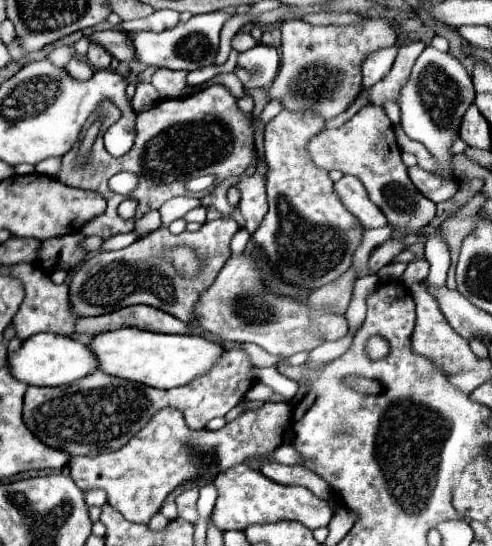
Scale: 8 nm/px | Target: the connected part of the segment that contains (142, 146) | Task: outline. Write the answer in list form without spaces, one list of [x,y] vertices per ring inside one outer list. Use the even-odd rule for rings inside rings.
[[[217,84],[217,86],[211,86],[211,88],[205,88],[205,90],[201,90],[201,92],[197,92],[197,94],[191,94],[191,96],[183,96],[183,98],[173,98],[173,100],[161,100],[161,102],[157,102],[157,104],[155,104],[155,106],[153,106],[153,108],[151,108],[151,110],[147,110],[147,112],[141,112],[141,114],[137,114],[137,140],[135,140],[135,144],[133,144],[133,148],[131,148],[131,150],[129,150],[129,152],[127,152],[127,154],[125,154],[125,156],[121,156],[121,158],[113,158],[113,156],[111,156],[111,154],[109,154],[109,152],[107,152],[107,150],[105,150],[105,146],[103,146],[103,132],[105,132],[105,130],[107,130],[107,128],[109,128],[109,126],[111,126],[111,124],[115,124],[115,122],[117,122],[117,120],[119,120],[119,118],[121,118],[121,112],[119,112],[119,108],[117,108],[117,106],[115,106],[115,104],[113,104],[113,102],[109,102],[109,100],[103,100],[103,102],[101,102],[101,104],[99,104],[99,108],[97,108],[97,112],[95,112],[95,114],[91,115],[88,118],[88,120],[86,121],[86,123],[84,124],[84,130],[87,130],[89,128],[89,124],[91,124],[91,122],[93,122],[93,120],[95,120],[95,118],[103,118],[103,126],[101,126],[101,132],[99,132],[99,136],[97,136],[97,138],[95,138],[95,142],[93,142],[93,154],[91,154],[91,160],[89,160],[89,162],[87,162],[87,166],[85,166],[85,168],[75,168],[75,166],[73,166],[73,160],[75,160],[75,152],[77,152],[77,146],[75,146],[75,148],[71,148],[71,150],[69,150],[69,152],[67,152],[67,154],[65,154],[65,156],[63,156],[63,160],[61,160],[61,170],[59,170],[59,174],[57,174],[57,178],[59,178],[59,180],[61,180],[61,182],[63,182],[63,184],[67,184],[67,186],[73,186],[73,188],[83,188],[83,190],[95,190],[95,192],[99,192],[99,194],[101,194],[101,196],[103,196],[103,198],[105,198],[105,200],[107,200],[107,212],[105,212],[105,214],[103,214],[103,216],[97,216],[97,218],[95,218],[95,220],[91,220],[91,222],[87,222],[87,224],[85,224],[85,226],[83,226],[83,228],[81,228],[81,232],[83,232],[83,234],[87,234],[87,236],[93,236],[93,234],[97,234],[97,236],[101,236],[101,238],[111,238],[111,236],[115,236],[115,234],[121,234],[121,232],[131,232],[131,230],[133,230],[133,228],[135,228],[135,222],[137,222],[137,220],[139,220],[139,218],[141,218],[141,216],[145,216],[145,214],[147,214],[147,212],[149,212],[149,210],[157,210],[157,208],[161,208],[161,206],[163,206],[163,204],[165,204],[165,202],[167,202],[167,200],[171,200],[171,198],[175,198],[175,196],[181,196],[181,194],[189,194],[189,196],[197,196],[197,198],[203,198],[203,196],[207,196],[207,194],[209,194],[209,190],[207,190],[207,192],[187,192],[187,190],[185,190],[185,182],[187,182],[187,180],[191,180],[191,178],[197,178],[197,176],[205,176],[205,174],[215,174],[215,176],[217,176],[217,182],[215,182],[215,185],[222,182],[226,178],[231,178],[231,176],[235,176],[235,178],[239,178],[238,182],[235,184],[235,187],[237,187],[241,193],[241,198],[240,198],[240,202],[238,204],[238,207],[240,208],[240,211],[245,219],[245,226],[244,227],[251,235],[253,235],[255,230],[257,230],[257,228],[259,227],[259,224],[261,224],[261,222],[263,221],[263,218],[268,211],[268,204],[267,204],[267,197],[266,197],[266,178],[267,178],[268,167],[267,167],[265,161],[262,161],[259,158],[258,158],[258,160],[255,160],[255,140],[253,140],[253,130],[255,130],[255,122],[253,122],[253,114],[245,114],[245,112],[243,112],[243,110],[239,110],[239,106],[237,106],[237,100],[235,100],[235,96],[233,96],[233,94],[231,94],[231,92],[229,92],[229,90],[227,90],[227,88],[225,88],[225,86],[221,86],[221,84]],[[254,160],[255,160],[255,165],[256,165],[255,166],[256,171],[255,171],[254,175],[249,178],[246,176],[245,171],[247,170],[247,168],[249,168],[249,166],[251,166],[251,164],[254,162]],[[121,171],[133,172],[133,174],[135,174],[135,176],[139,176],[139,186],[137,186],[137,188],[135,188],[135,190],[133,190],[133,192],[131,192],[131,198],[137,198],[137,200],[139,200],[139,208],[137,208],[137,214],[135,214],[135,218],[131,218],[131,220],[123,220],[123,218],[121,218],[121,216],[119,216],[119,214],[117,214],[117,206],[119,206],[119,204],[121,204],[121,194],[115,194],[115,192],[113,192],[113,190],[111,190],[111,188],[109,188],[109,178],[111,178],[111,176],[113,176],[113,174],[117,174],[117,172],[121,172]]]

